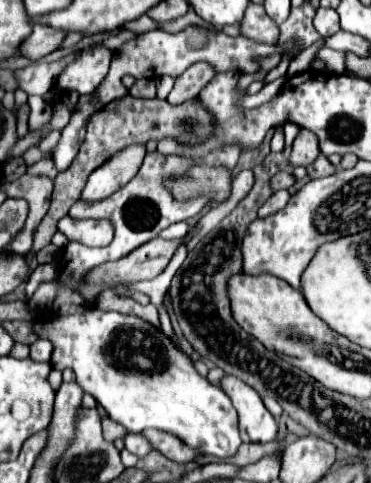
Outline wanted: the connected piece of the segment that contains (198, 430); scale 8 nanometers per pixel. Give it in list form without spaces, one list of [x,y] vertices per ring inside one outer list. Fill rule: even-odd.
[[[100,308],[72,316],[42,312],[32,328],[38,338],[52,342],[52,368],[74,370],[80,388],[92,394],[108,416],[128,432],[142,432],[146,428],[164,430],[176,434],[200,454],[216,458],[236,454],[242,444],[238,416],[224,390],[202,378],[190,358],[162,330],[142,318],[102,312]]]

